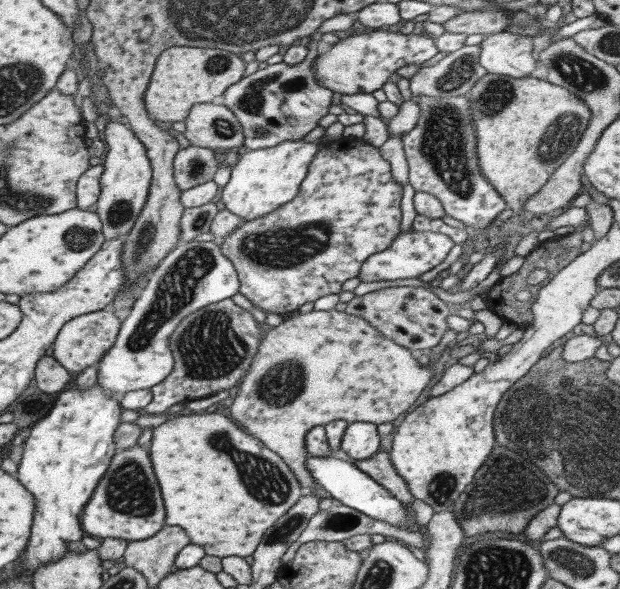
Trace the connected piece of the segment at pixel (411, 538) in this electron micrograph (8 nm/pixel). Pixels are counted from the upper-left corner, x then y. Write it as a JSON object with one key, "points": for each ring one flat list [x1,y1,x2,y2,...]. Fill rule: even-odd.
{"points":[[334,502,332,506,325,510,317,510,306,523,305,529,299,534,299,537,291,544,287,551,285,551,284,555,280,558,280,563,285,565,291,559,293,559,293,555,295,555,295,551,297,551,297,547,306,541,343,541,348,537,353,537,355,535,361,534,373,534,379,533,379,535,387,536,390,539,396,538,401,540,405,545,414,547,416,549,424,549,424,541,421,538,421,535,418,531,406,531,405,529,399,529,398,527,393,527,389,525,387,522,373,519,347,507,345,505,341,505,340,503]]}

